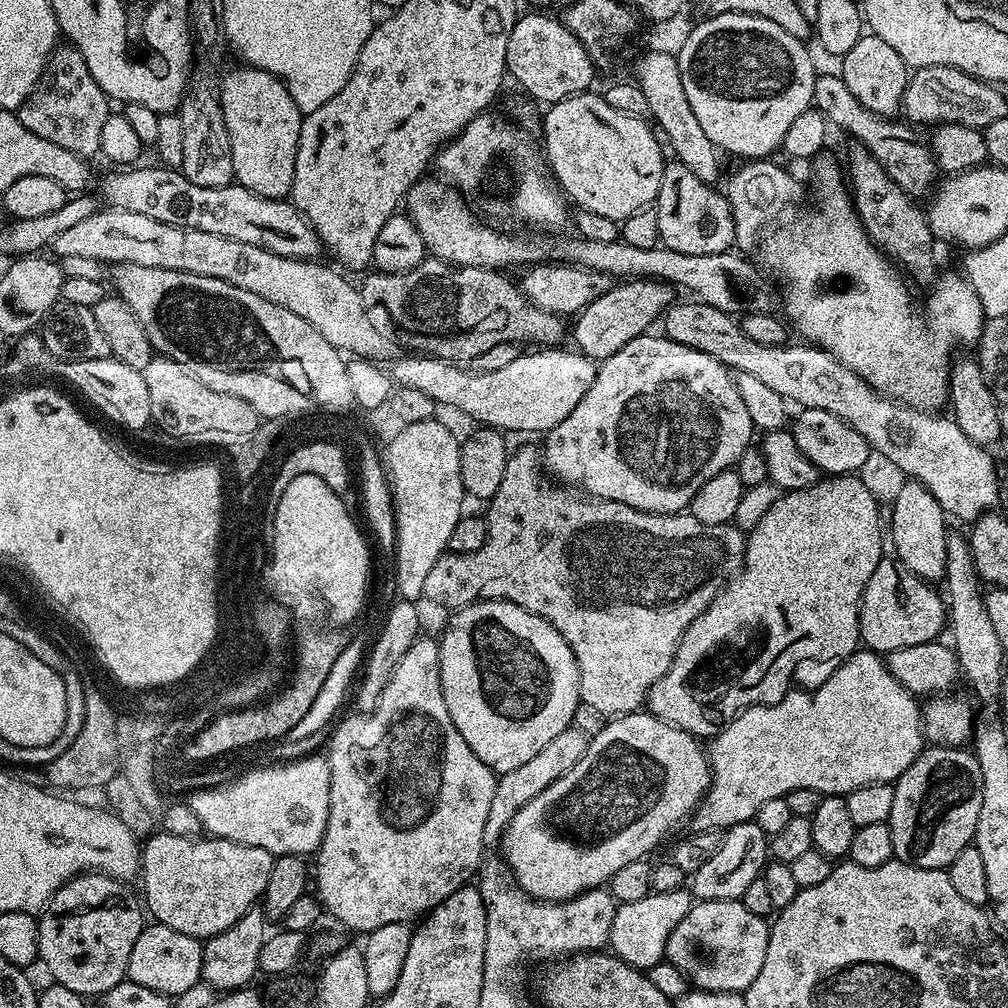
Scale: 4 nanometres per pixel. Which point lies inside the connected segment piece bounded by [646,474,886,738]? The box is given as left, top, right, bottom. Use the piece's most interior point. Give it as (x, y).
(793, 611)

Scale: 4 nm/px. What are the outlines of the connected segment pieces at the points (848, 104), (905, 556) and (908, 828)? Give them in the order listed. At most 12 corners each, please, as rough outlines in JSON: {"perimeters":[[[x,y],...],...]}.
{"perimeters":[[[819,73],[812,102],[833,129],[868,147],[908,196],[938,180],[931,147],[875,116],[844,77]],[[905,479],[890,504],[895,559],[944,580],[949,517],[924,484]],[[928,746],[894,781],[894,857],[947,869],[976,839],[978,758]]]}

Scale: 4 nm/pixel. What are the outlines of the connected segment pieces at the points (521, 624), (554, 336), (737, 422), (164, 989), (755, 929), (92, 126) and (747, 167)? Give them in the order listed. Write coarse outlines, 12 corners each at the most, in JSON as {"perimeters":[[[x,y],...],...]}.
{"perimeters":[[[509,600],[455,609],[446,710],[499,774],[573,727],[566,638]],[[425,258],[358,291],[409,349],[560,346],[565,317],[494,268]],[[645,334],[543,437],[557,481],[682,512],[754,429],[733,373]],[[149,923],[127,979],[178,997],[201,983],[203,943]],[[740,900],[693,903],[667,963],[693,989],[743,994],[769,927]],[[58,46],[22,126],[62,150],[100,151],[109,96]],[[775,159],[728,180],[735,247],[757,251],[764,227],[804,196]]]}

